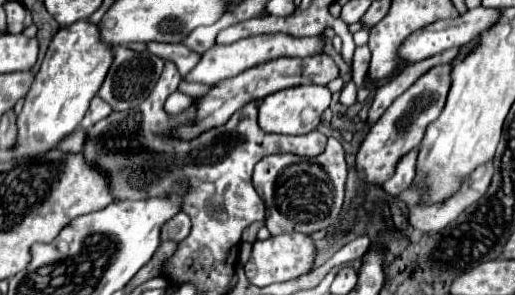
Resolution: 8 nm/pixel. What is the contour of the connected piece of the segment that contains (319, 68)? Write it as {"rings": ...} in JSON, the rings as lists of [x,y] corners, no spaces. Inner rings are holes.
{"rings":[[[315,54],[311,58],[277,58],[277,60],[271,60],[271,62],[265,62],[265,64],[259,64],[259,66],[253,66],[233,78],[227,78],[223,82],[217,82],[215,88],[197,98],[199,102],[199,112],[197,112],[197,120],[189,126],[179,126],[173,134],[177,138],[191,138],[193,134],[199,134],[203,130],[209,130],[213,126],[219,126],[219,124],[225,124],[225,120],[229,120],[229,116],[233,112],[237,112],[243,104],[251,102],[251,100],[263,100],[265,96],[277,92],[277,90],[283,90],[283,88],[289,88],[289,86],[299,86],[299,84],[329,84],[331,80],[335,80],[339,76],[339,68],[337,64],[333,62],[333,58],[329,58],[327,54]]]}

